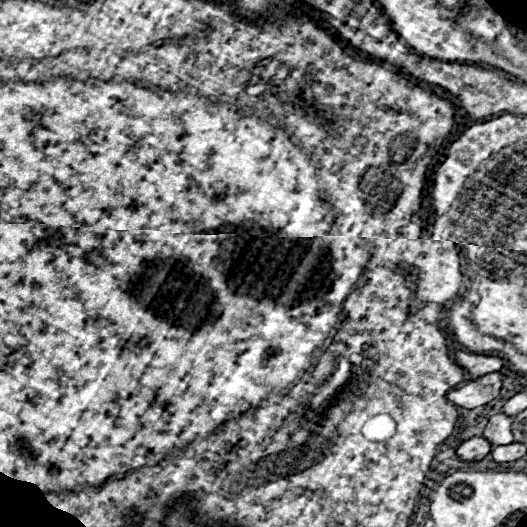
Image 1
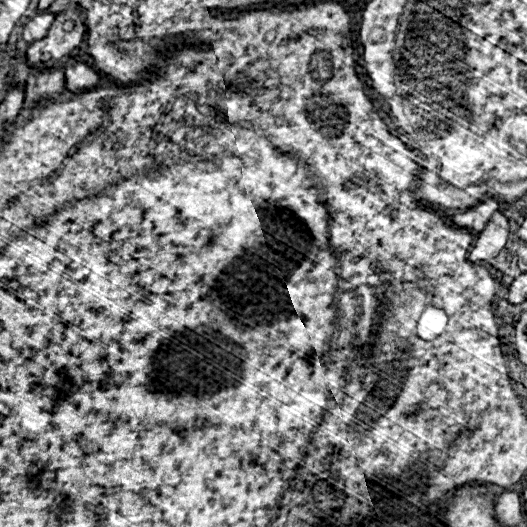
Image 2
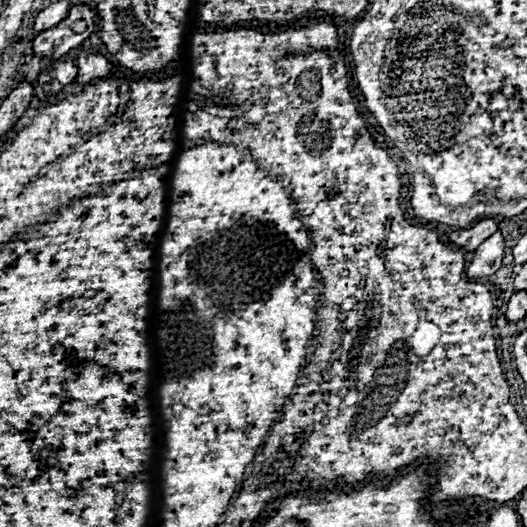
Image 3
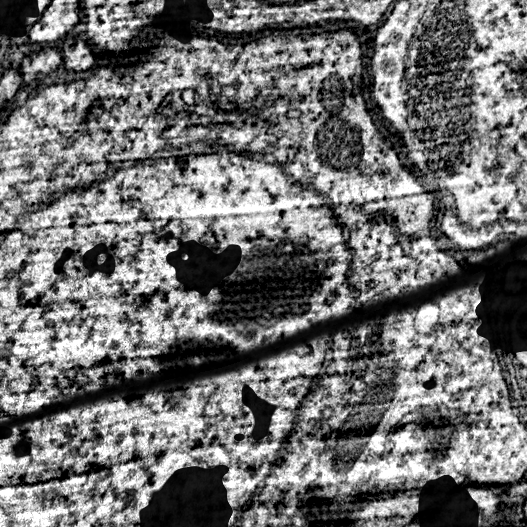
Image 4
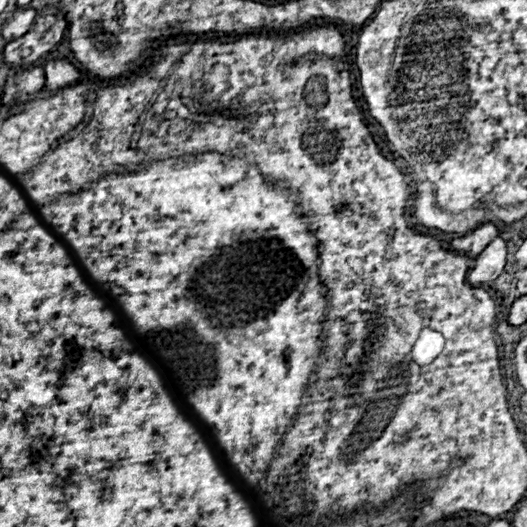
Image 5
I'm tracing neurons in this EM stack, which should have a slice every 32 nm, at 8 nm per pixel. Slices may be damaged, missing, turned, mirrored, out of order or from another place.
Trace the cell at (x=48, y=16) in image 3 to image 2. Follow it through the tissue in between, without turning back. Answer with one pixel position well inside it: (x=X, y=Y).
(x=37, y=29)

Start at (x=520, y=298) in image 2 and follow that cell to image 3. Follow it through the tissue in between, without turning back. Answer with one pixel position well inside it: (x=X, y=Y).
(x=521, y=304)

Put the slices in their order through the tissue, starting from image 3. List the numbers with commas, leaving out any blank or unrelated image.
3, 5, 2, 1, 4

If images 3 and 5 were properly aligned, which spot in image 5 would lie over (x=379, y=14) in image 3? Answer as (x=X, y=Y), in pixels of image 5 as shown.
(x=385, y=22)

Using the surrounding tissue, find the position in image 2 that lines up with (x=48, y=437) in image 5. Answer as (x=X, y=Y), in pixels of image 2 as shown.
(x=43, y=462)

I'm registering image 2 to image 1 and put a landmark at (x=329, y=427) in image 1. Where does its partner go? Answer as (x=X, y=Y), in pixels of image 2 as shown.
(x=390, y=351)

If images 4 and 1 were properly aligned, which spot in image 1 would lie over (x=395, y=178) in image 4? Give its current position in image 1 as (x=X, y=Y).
(x=443, y=249)

